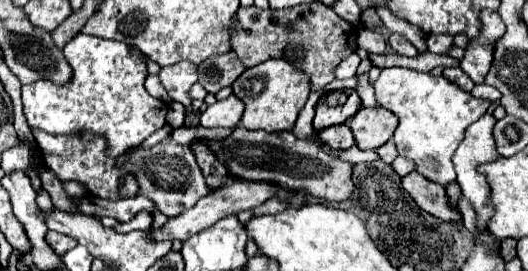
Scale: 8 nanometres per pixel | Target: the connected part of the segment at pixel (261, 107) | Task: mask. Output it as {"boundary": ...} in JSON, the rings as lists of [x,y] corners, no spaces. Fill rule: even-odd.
{"boundary":[[[268,59],[256,67],[246,69],[234,81],[232,87],[234,87],[234,95],[246,105],[240,125],[246,129],[264,129],[268,133],[286,131],[286,129],[290,131],[296,125],[296,119],[310,95],[308,75],[292,67],[286,59]]]}

